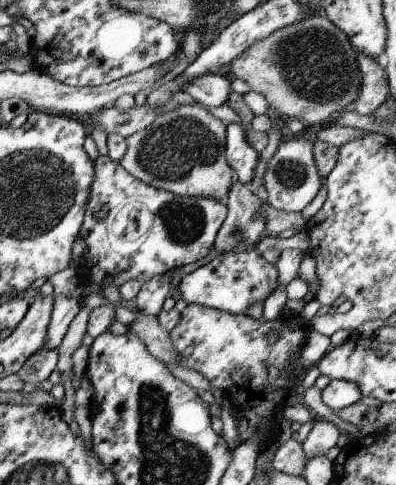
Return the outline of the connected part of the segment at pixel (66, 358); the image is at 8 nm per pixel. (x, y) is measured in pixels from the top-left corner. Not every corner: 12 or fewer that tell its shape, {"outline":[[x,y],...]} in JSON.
{"outline":[[79,308],[63,336],[55,368],[61,384],[75,378],[71,354],[87,334],[89,310]]}

